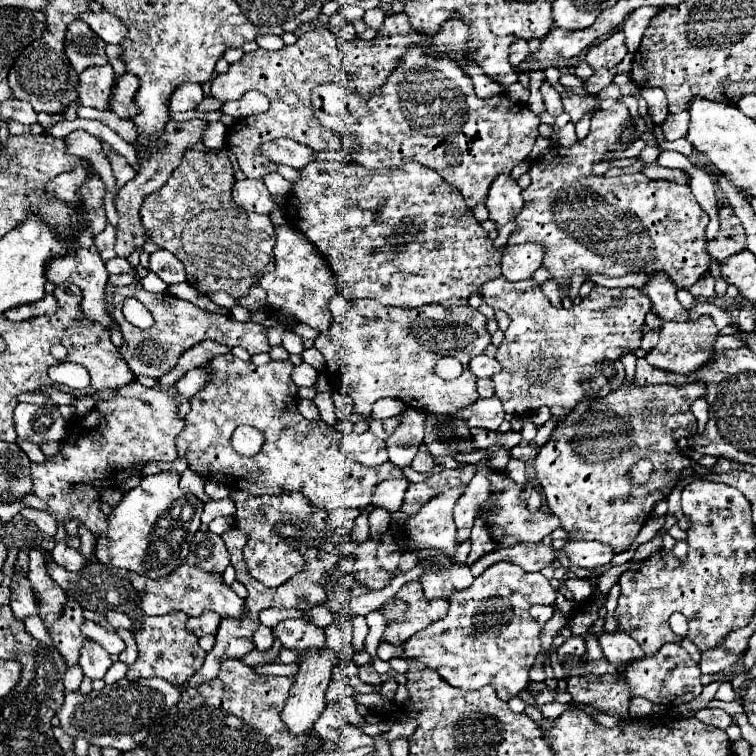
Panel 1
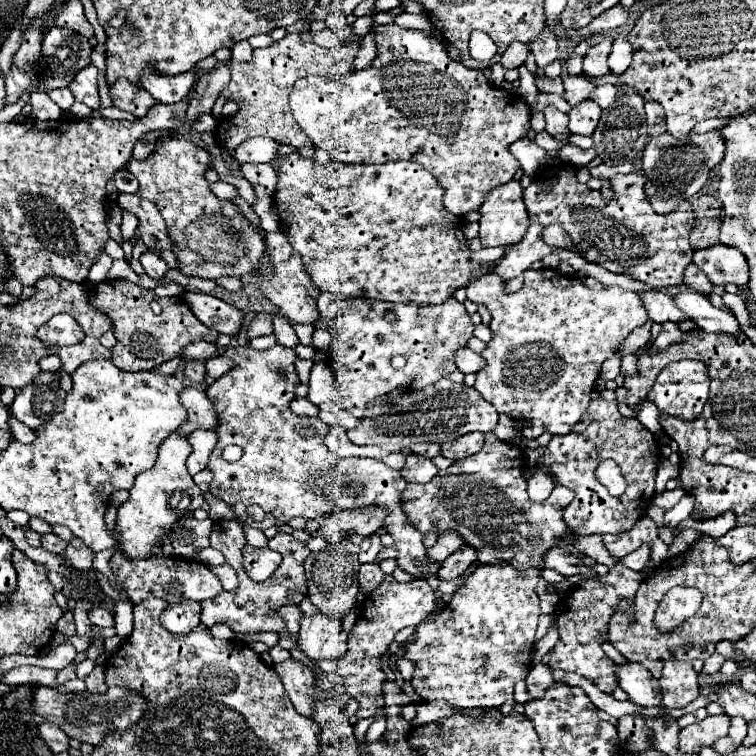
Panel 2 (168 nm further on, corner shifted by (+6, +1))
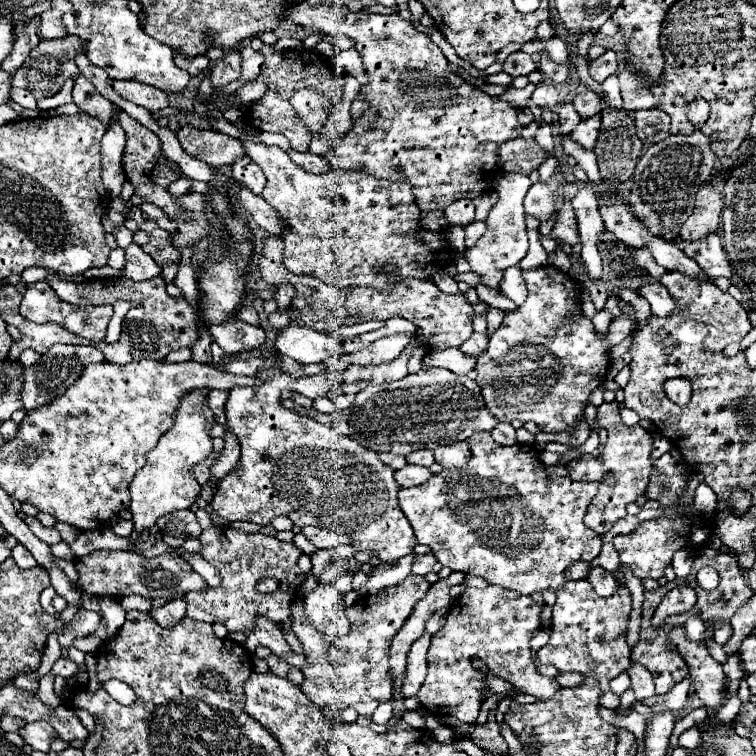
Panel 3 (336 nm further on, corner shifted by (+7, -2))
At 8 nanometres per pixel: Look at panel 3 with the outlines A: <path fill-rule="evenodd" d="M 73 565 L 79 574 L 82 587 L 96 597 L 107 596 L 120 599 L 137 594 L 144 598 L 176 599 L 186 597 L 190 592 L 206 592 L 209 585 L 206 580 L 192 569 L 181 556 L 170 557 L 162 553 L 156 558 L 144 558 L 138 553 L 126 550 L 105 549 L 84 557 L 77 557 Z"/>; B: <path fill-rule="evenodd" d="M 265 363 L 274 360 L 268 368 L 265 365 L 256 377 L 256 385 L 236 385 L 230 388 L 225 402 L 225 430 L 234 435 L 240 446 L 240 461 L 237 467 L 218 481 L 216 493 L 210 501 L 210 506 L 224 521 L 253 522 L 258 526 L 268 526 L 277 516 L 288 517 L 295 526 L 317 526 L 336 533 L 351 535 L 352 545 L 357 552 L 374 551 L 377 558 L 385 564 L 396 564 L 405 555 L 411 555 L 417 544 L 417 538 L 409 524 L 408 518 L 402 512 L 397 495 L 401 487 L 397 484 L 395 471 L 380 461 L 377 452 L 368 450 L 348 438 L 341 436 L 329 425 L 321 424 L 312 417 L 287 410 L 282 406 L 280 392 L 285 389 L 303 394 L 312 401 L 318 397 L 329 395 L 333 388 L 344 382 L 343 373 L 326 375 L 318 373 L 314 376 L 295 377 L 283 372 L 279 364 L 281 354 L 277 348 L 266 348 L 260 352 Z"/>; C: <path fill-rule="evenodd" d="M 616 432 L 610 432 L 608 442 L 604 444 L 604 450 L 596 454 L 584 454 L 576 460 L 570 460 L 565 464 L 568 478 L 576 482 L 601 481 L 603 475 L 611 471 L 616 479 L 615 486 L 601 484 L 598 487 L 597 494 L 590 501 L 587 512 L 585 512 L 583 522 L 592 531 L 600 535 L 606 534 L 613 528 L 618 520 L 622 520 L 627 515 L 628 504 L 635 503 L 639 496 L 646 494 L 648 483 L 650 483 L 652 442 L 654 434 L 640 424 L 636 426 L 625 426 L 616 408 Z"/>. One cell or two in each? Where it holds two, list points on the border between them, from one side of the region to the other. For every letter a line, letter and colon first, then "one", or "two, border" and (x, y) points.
A: one
B: one
C: one

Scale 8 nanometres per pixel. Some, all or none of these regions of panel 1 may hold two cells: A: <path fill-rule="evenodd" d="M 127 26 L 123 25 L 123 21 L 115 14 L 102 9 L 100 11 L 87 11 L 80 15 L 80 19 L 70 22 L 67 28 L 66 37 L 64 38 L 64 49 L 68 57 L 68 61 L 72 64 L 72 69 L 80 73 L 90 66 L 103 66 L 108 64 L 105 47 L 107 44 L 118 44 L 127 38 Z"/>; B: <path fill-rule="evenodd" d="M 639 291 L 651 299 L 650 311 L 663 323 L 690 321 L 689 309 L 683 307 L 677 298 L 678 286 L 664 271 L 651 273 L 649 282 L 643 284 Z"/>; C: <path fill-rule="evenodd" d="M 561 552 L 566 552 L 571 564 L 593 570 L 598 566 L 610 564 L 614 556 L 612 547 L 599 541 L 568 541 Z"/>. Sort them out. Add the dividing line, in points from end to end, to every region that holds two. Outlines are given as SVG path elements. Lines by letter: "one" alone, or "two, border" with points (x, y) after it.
A: two, border (79, 19), (82, 19), (107, 43)
B: one
C: one

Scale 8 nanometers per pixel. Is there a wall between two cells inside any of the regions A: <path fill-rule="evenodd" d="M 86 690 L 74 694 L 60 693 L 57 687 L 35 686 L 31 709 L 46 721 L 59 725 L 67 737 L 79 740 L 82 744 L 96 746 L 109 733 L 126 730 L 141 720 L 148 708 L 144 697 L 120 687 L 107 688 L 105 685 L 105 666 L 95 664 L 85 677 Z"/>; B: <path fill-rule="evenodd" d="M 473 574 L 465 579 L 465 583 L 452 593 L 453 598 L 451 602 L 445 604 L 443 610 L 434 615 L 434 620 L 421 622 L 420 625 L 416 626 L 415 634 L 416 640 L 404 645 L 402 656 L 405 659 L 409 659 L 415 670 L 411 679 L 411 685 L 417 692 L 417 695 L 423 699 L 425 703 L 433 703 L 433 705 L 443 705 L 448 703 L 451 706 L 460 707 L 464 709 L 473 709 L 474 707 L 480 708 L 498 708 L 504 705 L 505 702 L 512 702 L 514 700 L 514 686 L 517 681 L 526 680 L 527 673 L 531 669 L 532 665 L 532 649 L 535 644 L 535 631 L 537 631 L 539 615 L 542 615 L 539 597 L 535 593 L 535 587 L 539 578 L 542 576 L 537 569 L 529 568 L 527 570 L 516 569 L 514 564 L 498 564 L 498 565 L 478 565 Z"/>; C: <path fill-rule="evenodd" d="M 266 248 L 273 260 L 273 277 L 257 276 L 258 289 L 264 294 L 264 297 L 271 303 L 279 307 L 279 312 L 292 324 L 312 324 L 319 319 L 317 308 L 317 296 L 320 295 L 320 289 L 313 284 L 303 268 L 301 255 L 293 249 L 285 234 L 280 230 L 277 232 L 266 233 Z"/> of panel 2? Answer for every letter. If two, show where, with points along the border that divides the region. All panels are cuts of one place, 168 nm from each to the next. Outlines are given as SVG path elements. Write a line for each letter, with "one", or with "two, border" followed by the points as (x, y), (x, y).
A: two, border (85, 690), (92, 694), (108, 690)
B: one
C: one

